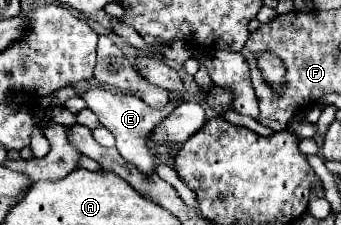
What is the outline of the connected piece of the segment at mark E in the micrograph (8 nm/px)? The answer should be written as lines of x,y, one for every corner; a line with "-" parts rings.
90,79
86,89
80,89
78,83
72,83
72,87
76,89
78,97
84,99
86,107
98,117
98,121
116,137
116,149
120,151
120,155
126,161
132,161
142,173
150,173
154,169
154,155
150,153
152,149
150,149
150,145
146,141
146,135
156,127
156,123
160,123
164,117
168,117
174,111
176,103
168,103
164,109
152,109
138,97
112,93
112,91
106,91
106,89
98,87
98,85
92,85
92,83
94,81

